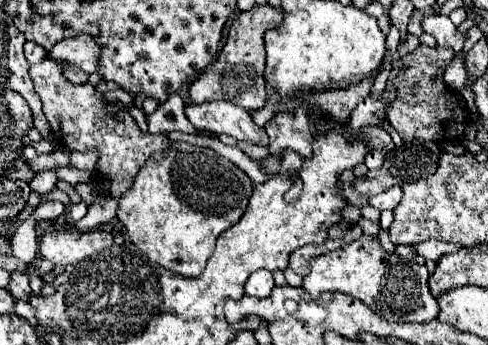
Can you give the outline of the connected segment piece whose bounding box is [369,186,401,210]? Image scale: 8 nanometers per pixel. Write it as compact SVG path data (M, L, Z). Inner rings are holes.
M393 186L393 190L385 190L385 194L373 196L369 200L369 204L379 210L393 210L399 204L399 202L393 202L393 194L397 194L397 190L401 190L401 186Z

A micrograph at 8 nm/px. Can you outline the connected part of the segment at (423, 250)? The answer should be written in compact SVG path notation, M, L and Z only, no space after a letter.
M423 242L423 244L417 244L415 248L423 258L433 260L433 262L441 260L445 254L453 254L453 252L461 250L461 246L457 246L453 242Z

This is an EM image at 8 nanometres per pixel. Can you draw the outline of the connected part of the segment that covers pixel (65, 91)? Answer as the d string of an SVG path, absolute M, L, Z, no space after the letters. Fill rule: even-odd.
M51 58L31 64L29 76L33 80L35 92L41 98L43 114L49 120L51 138L67 150L95 148L99 152L97 172L109 176L113 198L121 198L151 154L163 152L171 146L171 140L165 134L143 134L127 110L121 110L113 116L105 114L107 102L101 98L101 92L93 90L91 84L69 84L69 80L65 80L61 74L61 66Z

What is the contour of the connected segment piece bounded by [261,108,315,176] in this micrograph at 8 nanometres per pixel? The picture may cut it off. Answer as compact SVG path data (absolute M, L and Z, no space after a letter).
M299 108L295 114L277 114L265 124L265 130L269 136L269 156L261 160L261 172L265 176L273 176L279 172L285 148L295 150L303 158L311 156L315 128L311 126L311 120L305 110Z

